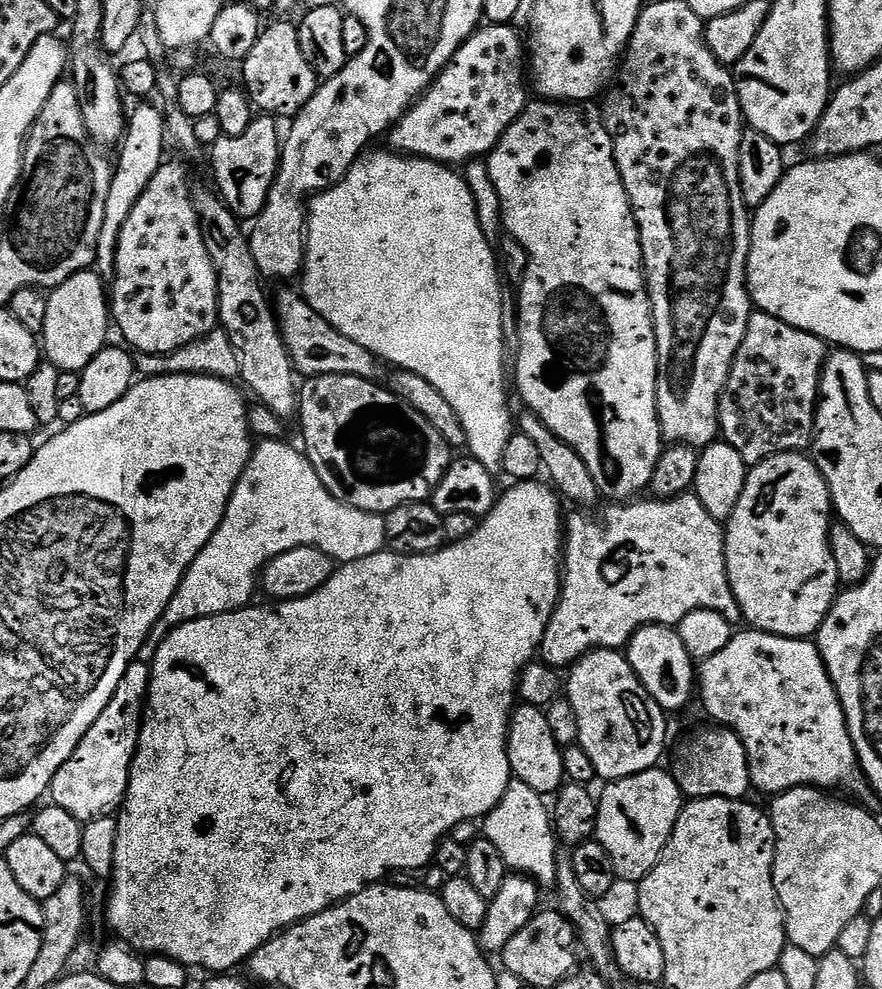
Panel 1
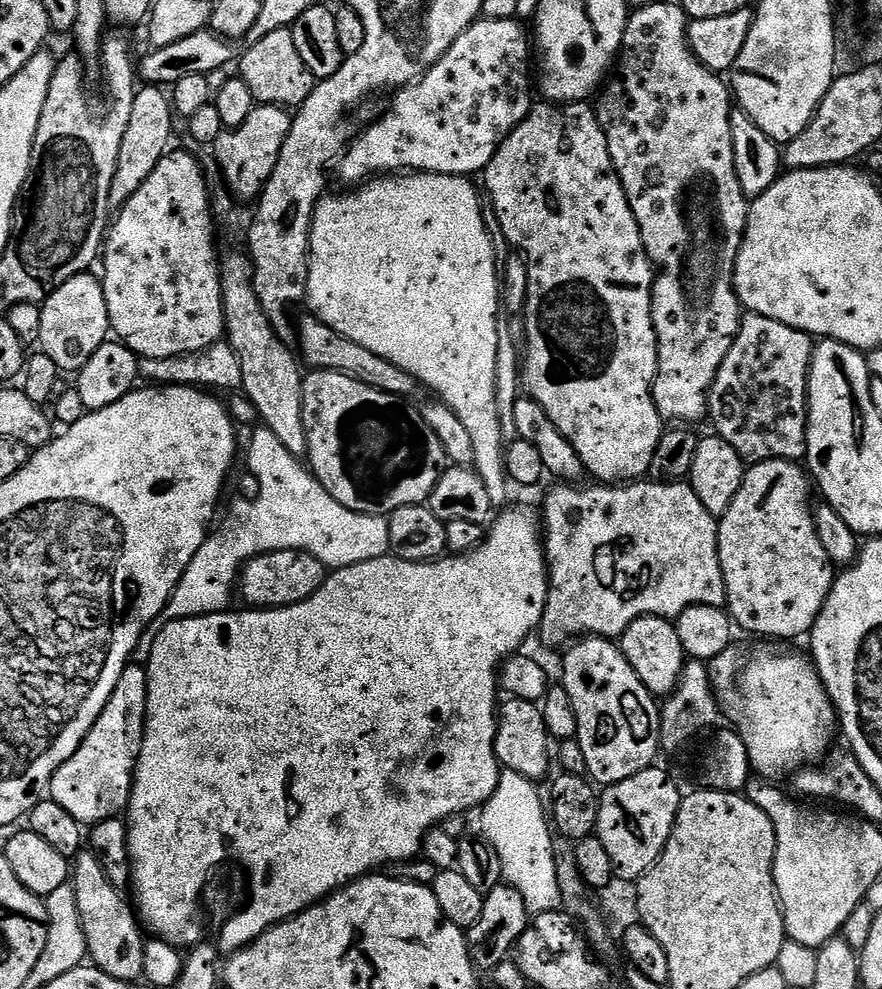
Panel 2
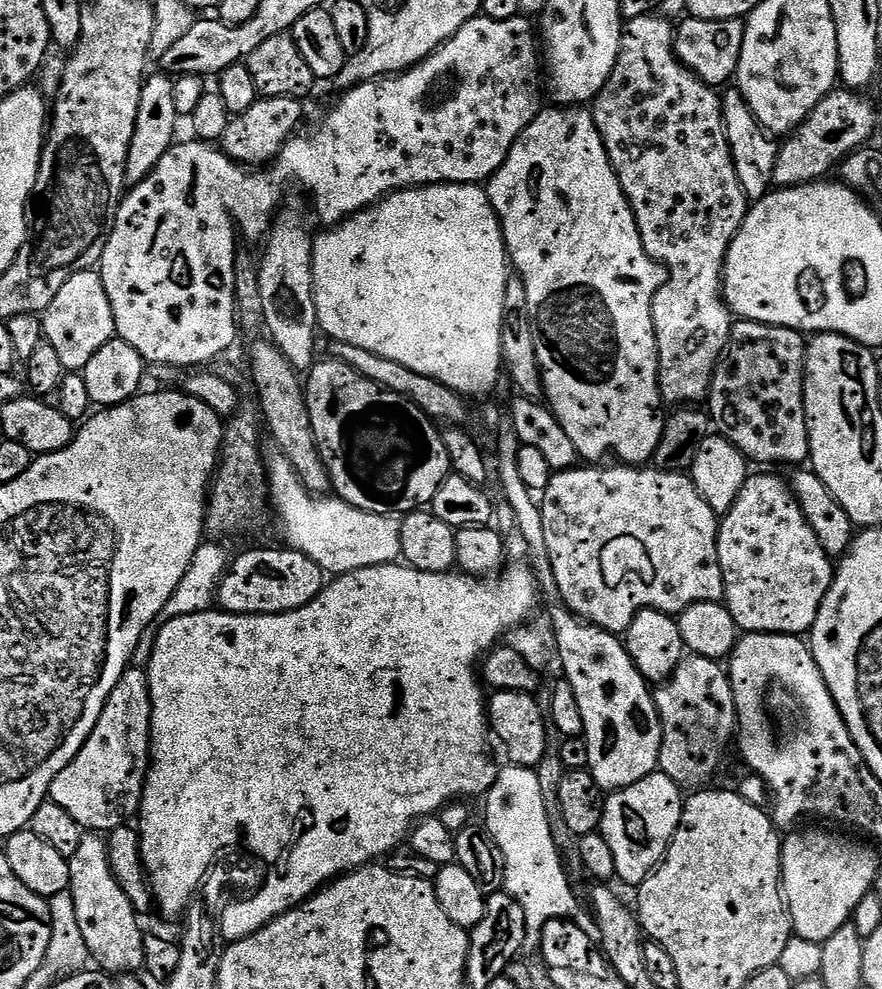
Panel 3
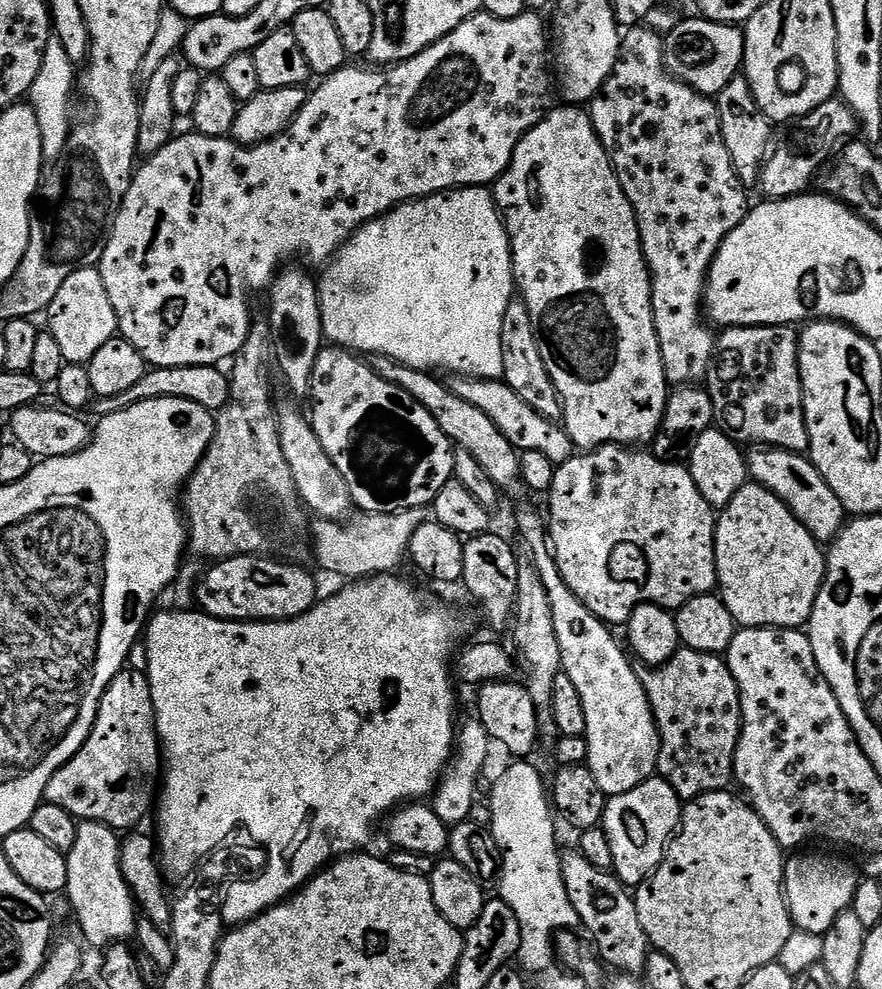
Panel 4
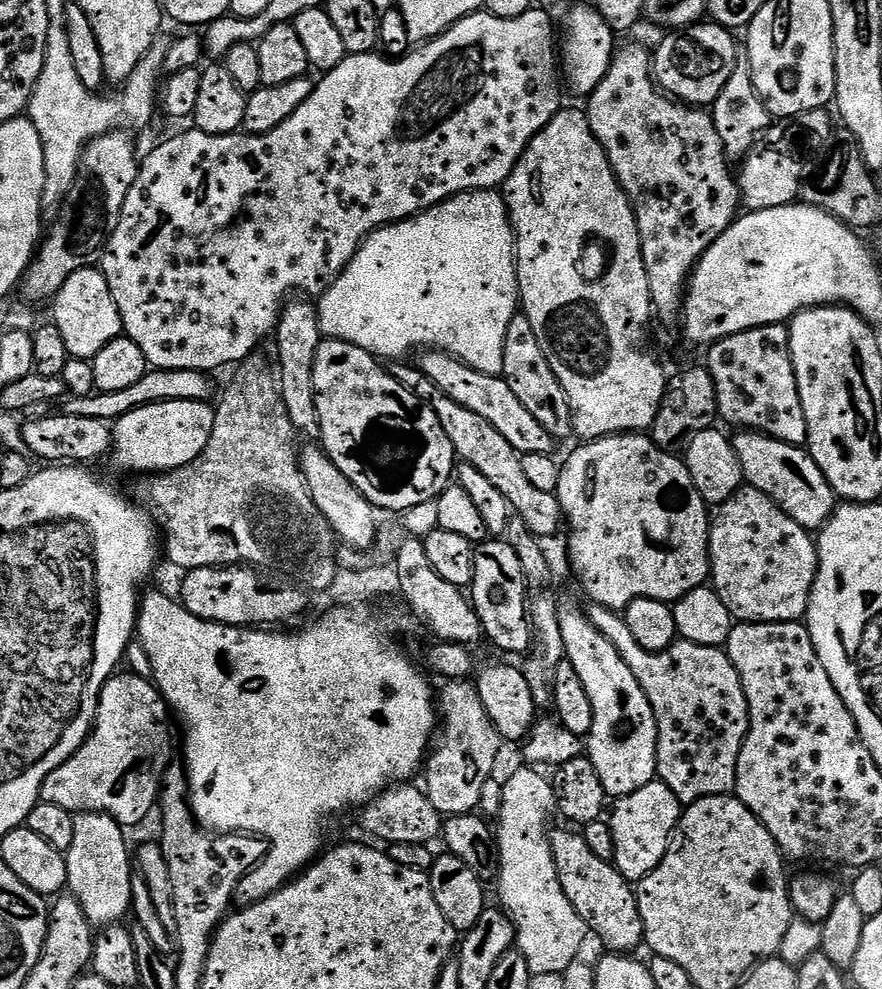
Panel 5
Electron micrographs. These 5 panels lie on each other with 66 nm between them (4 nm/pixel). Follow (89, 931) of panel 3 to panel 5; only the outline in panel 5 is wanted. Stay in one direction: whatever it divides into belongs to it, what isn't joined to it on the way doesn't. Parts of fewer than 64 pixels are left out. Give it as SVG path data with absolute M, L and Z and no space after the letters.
M81 812L74 822L74 842L66 853L67 891L76 897L93 926L119 924L132 907L134 870L130 865L130 848L124 841L125 829L101 812Z

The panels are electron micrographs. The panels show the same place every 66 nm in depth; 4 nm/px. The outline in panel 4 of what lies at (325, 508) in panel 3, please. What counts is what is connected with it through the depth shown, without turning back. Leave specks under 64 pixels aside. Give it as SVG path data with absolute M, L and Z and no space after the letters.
M420 510L391 512L390 514L373 512L371 514L360 514L357 517L357 520L349 519L347 522L317 519L310 532L314 541L315 563L320 563L326 571L333 572L336 576L348 576L344 578L352 582L361 578L371 578L373 576L395 573L397 571L396 567L403 560L405 563L408 556L408 543L414 534L414 530L418 530L418 526L423 524L426 519L425 513Z

